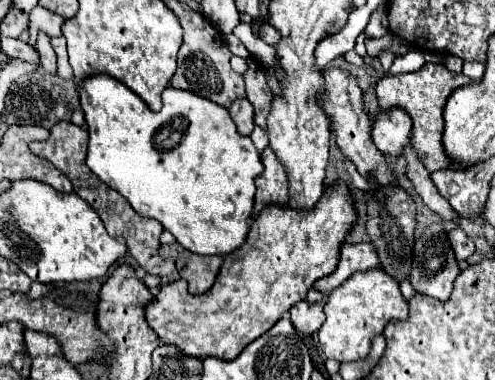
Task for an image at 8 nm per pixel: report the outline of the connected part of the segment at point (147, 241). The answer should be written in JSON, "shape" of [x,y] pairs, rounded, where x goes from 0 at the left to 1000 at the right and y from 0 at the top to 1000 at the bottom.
{"shape":[[[123,318],[103,339],[103,355],[95,371],[87,376],[63,376],[59,382],[63,397],[95,424],[103,424],[123,455],[131,455],[139,466],[139,476],[147,482],[147,503],[172,524],[204,571],[216,613],[224,624],[248,624],[257,639],[261,666],[273,676],[273,687],[305,724],[317,729],[337,729],[358,718],[370,692],[366,687],[349,687],[349,682],[333,682],[317,666],[321,655],[321,618],[329,608],[329,592],[313,576],[293,576],[281,561],[269,555],[269,545],[257,534],[257,524],[248,513],[240,513],[236,503],[228,503],[224,492],[216,492],[192,455],[184,455],[184,445],[176,445],[172,434],[172,408],[176,408],[176,345],[139,324],[139,318]]]}

